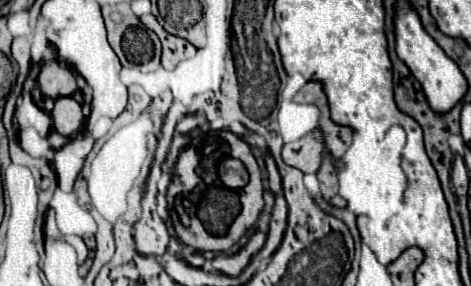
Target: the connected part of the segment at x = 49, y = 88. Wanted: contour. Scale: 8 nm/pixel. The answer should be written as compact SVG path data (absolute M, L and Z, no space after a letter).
M56 59L46 61L42 65L40 75L38 75L38 85L40 85L42 93L52 99L64 97L64 95L74 95L74 91L76 91L76 79L74 79L70 67Z

